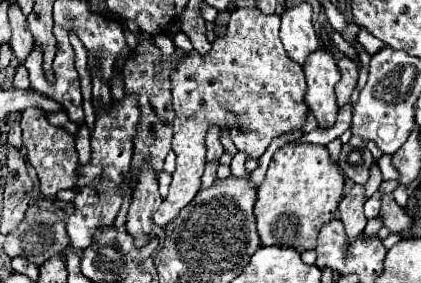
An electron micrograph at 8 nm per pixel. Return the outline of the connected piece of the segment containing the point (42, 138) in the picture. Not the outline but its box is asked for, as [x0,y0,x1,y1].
[21,108,81,198]

